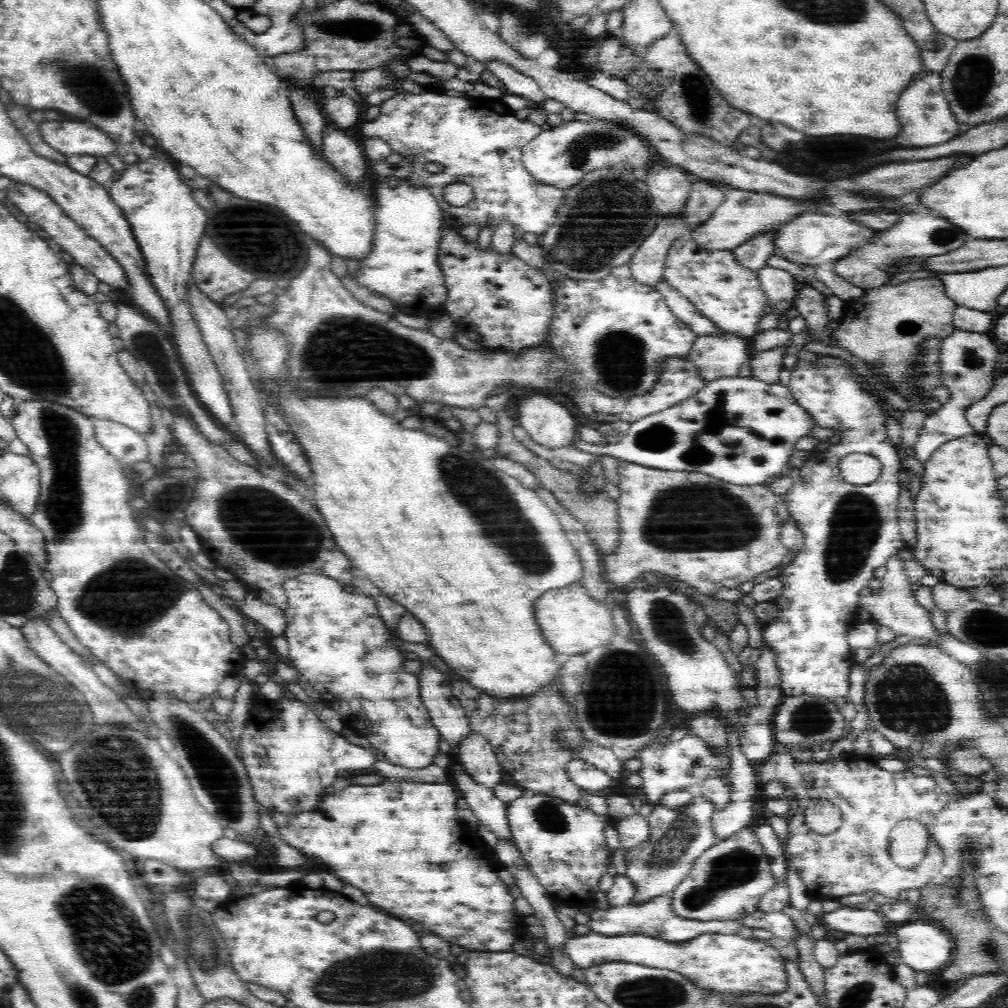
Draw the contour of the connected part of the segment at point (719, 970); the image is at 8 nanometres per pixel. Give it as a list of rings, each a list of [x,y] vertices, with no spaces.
[[[591,932],[572,937],[564,944],[565,953],[577,968],[590,968],[611,962],[643,964],[650,968],[675,969],[684,973],[699,988],[706,991],[732,991],[732,993],[778,993],[785,988],[785,972],[780,952],[767,941],[742,938],[737,934],[702,934],[688,942],[675,944],[644,934],[604,936]]]

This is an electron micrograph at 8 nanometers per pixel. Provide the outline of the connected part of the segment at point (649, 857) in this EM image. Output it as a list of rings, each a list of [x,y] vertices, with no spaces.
[[[703,796],[694,798],[690,806],[684,806],[677,811],[661,806],[653,808],[647,818],[649,840],[625,851],[625,876],[633,886],[629,905],[648,903],[673,893],[677,885],[689,876],[698,856],[718,841],[713,829],[713,817],[716,812],[715,806]]]

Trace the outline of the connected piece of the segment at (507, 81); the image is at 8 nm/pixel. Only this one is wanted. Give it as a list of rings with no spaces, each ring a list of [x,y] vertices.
[[[498,59],[486,61],[485,65],[486,70],[490,70],[494,76],[499,78],[506,93],[523,96],[527,100],[535,102],[537,106],[540,106],[543,100],[547,98],[540,85],[532,77],[523,75],[514,67]]]

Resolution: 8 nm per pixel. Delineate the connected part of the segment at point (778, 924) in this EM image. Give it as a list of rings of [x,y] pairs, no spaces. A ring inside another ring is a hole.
[[[756,910],[748,916],[738,919],[738,922],[748,928],[764,928],[769,930],[774,937],[791,943],[797,940],[797,929],[794,922],[780,910],[776,910],[776,912]]]

